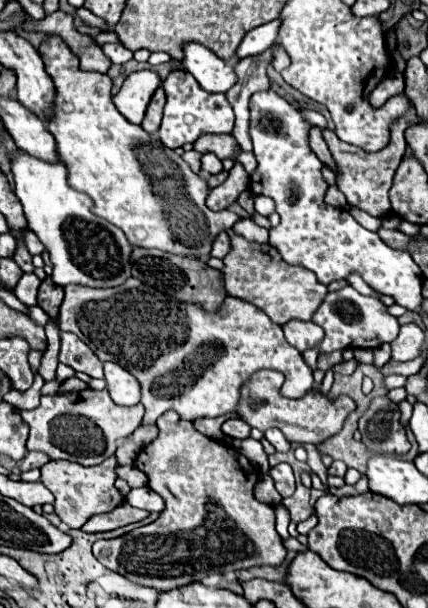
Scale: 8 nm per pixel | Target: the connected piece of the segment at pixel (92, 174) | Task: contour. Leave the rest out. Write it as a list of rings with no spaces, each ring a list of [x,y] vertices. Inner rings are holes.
[[[47,36],[37,48],[37,52],[43,56],[45,70],[49,72],[57,90],[53,108],[49,116],[45,116],[45,120],[49,132],[55,138],[59,160],[67,168],[69,186],[85,192],[93,200],[93,214],[105,218],[113,226],[119,226],[133,246],[157,248],[181,256],[207,256],[217,234],[227,228],[233,228],[239,216],[229,210],[209,210],[205,206],[205,198],[209,192],[207,182],[197,176],[189,168],[189,164],[183,162],[181,156],[163,146],[141,126],[121,118],[121,114],[115,110],[115,104],[111,102],[111,78],[107,74],[79,70],[79,56],[71,52],[71,48],[59,36]],[[79,158],[83,158],[89,166],[79,166]]]

